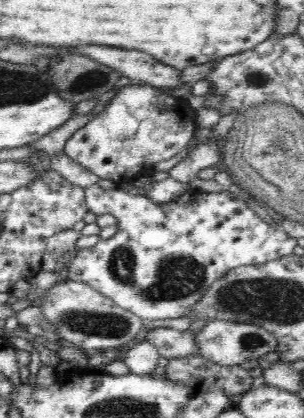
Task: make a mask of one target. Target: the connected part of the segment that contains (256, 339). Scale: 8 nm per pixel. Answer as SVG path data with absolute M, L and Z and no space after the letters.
M211 321L197 334L198 355L219 365L241 365L251 359L277 351L279 342L267 330L249 323Z

